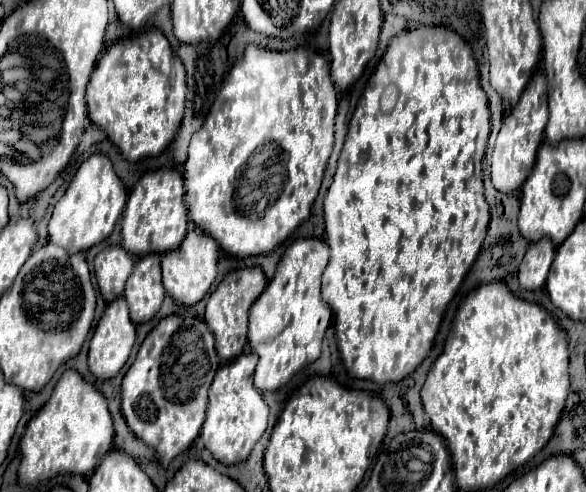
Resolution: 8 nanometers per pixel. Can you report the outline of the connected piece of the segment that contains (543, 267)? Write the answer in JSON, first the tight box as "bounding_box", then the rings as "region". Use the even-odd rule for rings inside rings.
{"bounding_box":[518,239,556,289],"region":[[[540,239],[528,247],[518,269],[518,279],[524,289],[544,287],[544,279],[554,259],[554,251],[556,251],[556,245],[550,239]]]}

